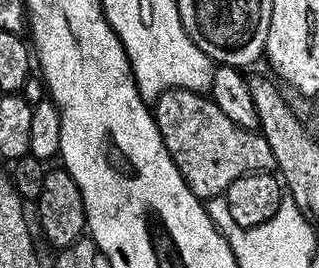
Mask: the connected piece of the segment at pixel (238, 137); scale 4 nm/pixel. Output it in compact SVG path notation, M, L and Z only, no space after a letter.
M164 90L158 95L159 103L154 103L153 113L155 116L155 123L157 128L161 132L161 136L165 142L165 148L169 150L169 156L173 158L181 176L185 178L191 191L195 193L198 198L204 200L219 200L227 193L227 189L232 186L237 180L241 180L245 176L250 174L269 174L275 170L275 157L273 156L273 148L269 148L269 144L264 140L262 133L254 130L246 130L243 127L238 127L237 124L233 124L232 120L229 120L226 109L222 105L219 106L215 102L210 102L207 96L194 90Z

